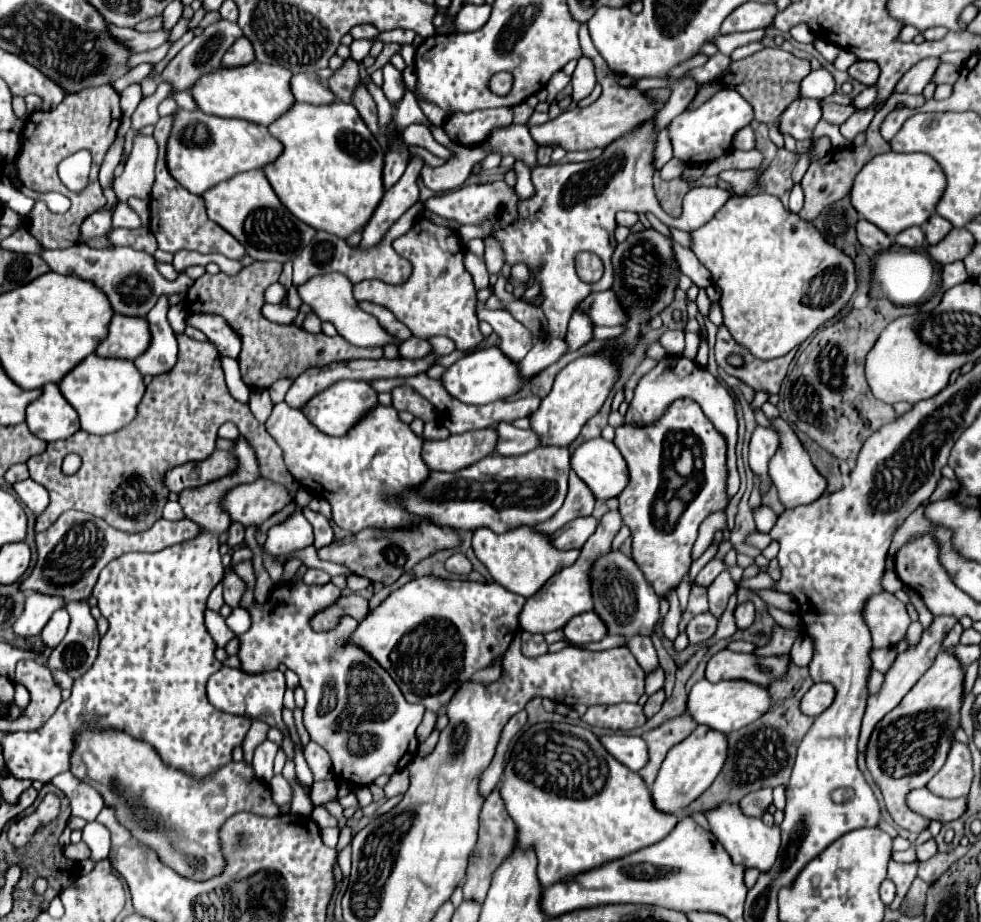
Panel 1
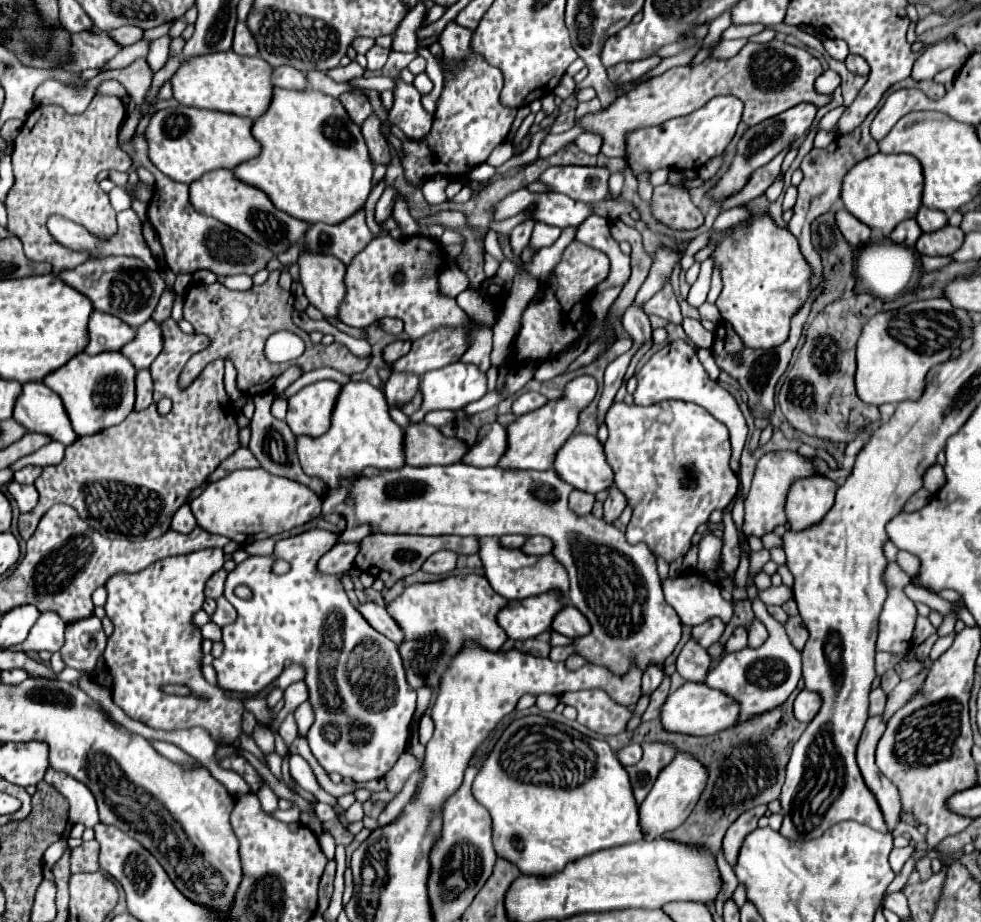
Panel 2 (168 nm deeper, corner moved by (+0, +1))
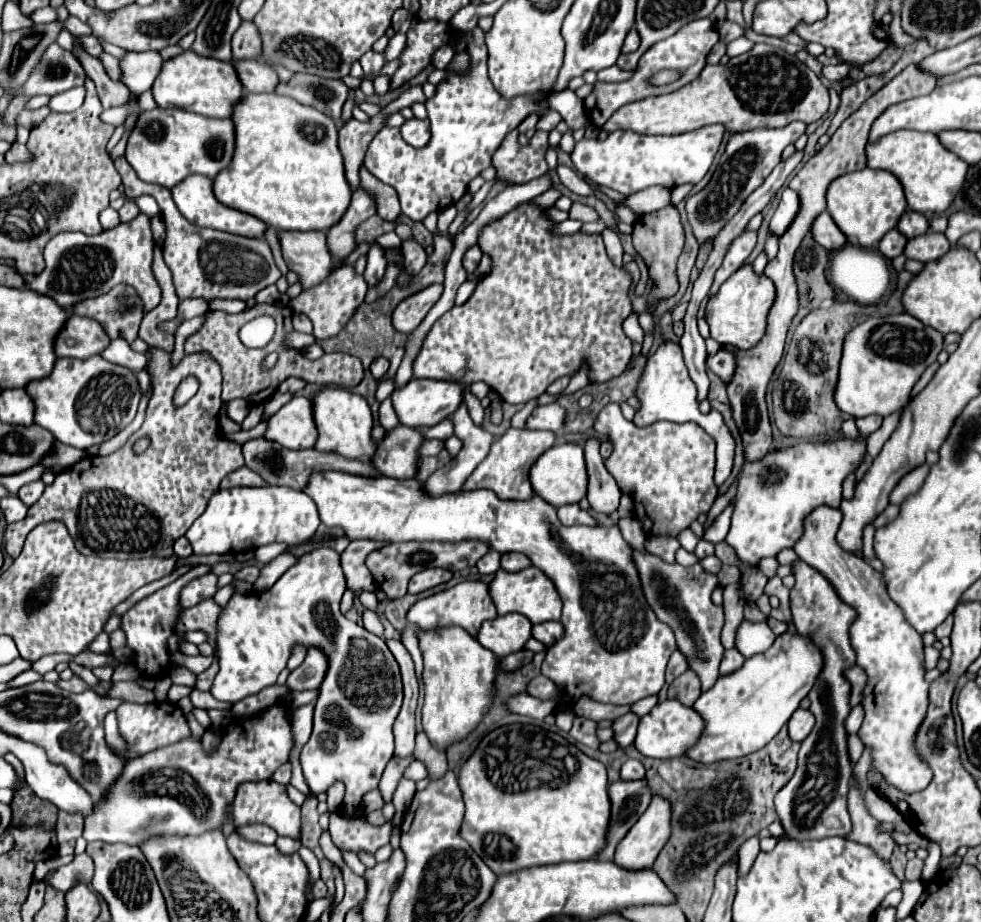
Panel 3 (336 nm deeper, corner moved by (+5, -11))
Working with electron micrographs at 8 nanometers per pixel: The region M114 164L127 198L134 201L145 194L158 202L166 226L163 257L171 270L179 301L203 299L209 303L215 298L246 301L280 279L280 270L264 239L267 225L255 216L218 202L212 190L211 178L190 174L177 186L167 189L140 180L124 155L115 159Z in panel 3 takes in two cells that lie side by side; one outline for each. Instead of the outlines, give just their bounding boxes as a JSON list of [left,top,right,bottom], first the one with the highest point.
[[114,155,280,303],[169,174,267,238]]

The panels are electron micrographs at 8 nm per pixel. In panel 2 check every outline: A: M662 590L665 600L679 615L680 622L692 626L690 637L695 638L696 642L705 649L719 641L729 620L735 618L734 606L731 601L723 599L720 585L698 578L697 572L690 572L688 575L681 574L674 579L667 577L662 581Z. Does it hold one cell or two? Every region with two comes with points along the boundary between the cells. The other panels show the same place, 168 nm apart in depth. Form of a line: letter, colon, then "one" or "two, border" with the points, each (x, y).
A: two, border (726, 624), (717, 616), (714, 616), (692, 627)

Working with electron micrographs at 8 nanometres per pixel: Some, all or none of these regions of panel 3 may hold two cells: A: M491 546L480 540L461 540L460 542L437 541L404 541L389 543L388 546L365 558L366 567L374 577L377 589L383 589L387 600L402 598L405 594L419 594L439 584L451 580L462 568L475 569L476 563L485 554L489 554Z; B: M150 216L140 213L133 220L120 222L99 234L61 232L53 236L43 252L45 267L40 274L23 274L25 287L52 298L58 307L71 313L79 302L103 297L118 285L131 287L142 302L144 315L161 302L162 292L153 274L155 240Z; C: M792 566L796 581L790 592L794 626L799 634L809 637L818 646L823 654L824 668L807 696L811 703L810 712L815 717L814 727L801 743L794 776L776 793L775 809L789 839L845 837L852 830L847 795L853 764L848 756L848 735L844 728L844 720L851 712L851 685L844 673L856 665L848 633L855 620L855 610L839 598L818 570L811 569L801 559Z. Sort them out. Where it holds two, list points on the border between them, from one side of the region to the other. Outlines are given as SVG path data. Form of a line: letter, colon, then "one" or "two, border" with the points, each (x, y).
A: two, border (453, 574), (448, 569), (442, 567), (425, 567), (409, 580), (406, 587), (407, 592)
B: one
C: one

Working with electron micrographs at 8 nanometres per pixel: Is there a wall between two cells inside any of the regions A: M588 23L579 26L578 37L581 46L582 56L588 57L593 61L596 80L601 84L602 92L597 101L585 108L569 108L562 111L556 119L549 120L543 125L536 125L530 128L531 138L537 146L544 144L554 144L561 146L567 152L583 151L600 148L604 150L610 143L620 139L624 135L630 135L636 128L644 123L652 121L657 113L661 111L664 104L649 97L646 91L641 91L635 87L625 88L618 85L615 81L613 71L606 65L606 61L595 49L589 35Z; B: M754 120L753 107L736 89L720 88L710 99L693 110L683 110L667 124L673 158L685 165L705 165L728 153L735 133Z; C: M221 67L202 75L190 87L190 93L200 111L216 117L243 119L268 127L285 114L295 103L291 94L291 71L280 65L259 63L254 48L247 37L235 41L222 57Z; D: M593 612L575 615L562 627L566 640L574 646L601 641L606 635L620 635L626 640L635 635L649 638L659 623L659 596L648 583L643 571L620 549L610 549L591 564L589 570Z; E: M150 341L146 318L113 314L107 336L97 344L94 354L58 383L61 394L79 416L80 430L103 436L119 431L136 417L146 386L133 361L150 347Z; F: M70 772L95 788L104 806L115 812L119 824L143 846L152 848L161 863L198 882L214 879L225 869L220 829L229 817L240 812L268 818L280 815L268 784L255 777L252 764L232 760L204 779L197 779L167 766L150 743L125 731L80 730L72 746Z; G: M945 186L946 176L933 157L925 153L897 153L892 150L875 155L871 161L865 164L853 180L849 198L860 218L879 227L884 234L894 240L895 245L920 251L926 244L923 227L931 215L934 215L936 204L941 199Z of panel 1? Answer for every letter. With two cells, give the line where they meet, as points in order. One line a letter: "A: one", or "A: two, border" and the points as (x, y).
A: one
B: one
C: two, border (256, 60), (240, 66), (221, 66)
D: two, border (593, 612), (604, 624), (607, 634)
E: two, border (94, 354), (103, 357), (122, 357), (132, 361)
F: one
G: two, border (922, 227), (918, 225), (907, 227), (892, 238)

